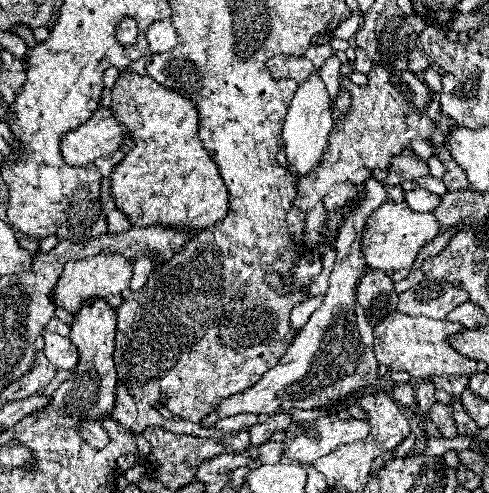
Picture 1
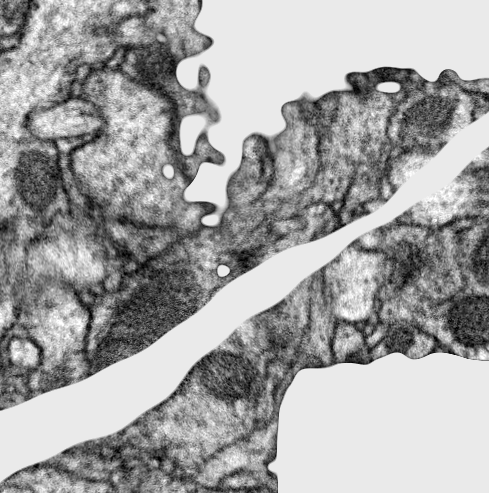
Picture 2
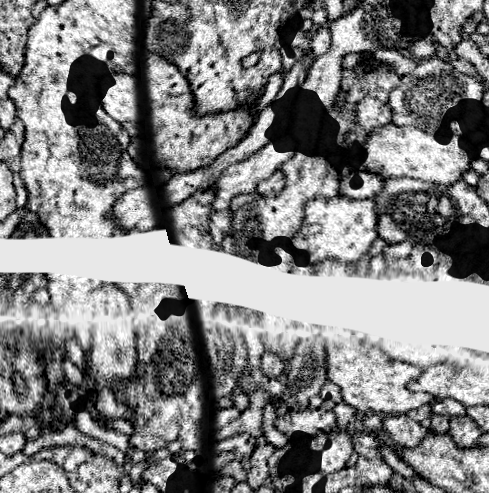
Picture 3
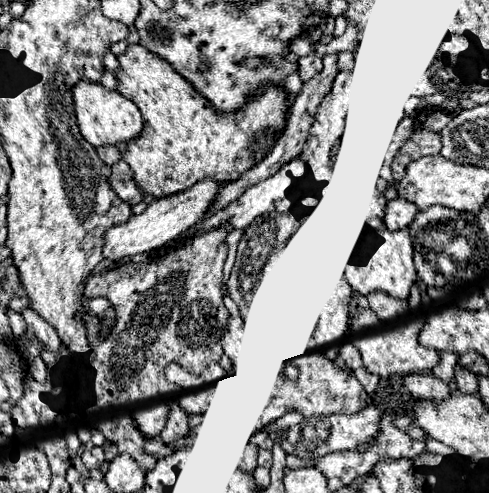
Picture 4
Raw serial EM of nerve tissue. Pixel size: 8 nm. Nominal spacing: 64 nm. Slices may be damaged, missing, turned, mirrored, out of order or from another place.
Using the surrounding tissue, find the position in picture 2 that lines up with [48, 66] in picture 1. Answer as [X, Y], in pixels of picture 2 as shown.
[20, 67]

